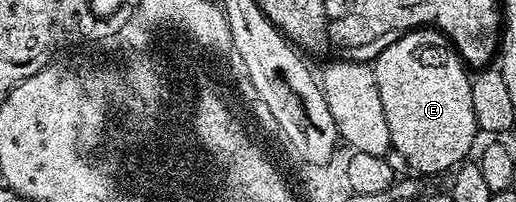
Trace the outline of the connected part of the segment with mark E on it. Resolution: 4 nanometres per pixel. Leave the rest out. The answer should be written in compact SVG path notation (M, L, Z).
M424 26L402 33L375 57L373 67L377 78L377 94L381 94L381 106L385 106L385 122L389 122L392 149L401 151L412 173L443 172L446 168L451 170L472 155L471 147L479 127L473 114L471 76L463 59L442 32Z

